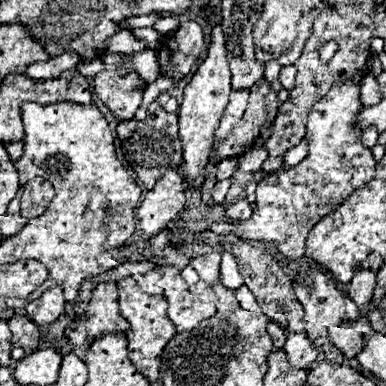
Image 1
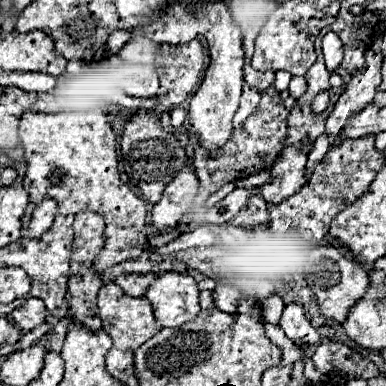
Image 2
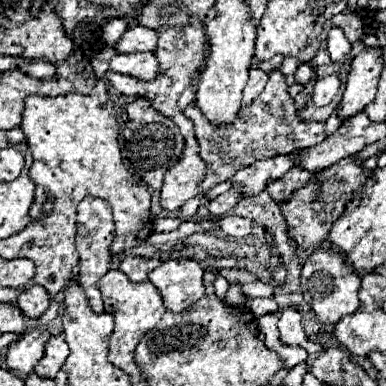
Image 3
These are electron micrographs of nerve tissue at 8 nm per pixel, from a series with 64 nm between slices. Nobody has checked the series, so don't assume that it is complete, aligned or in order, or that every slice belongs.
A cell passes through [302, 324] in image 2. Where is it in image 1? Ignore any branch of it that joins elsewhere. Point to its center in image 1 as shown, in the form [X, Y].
[302, 355]

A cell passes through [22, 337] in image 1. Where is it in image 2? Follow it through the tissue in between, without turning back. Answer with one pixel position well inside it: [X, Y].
[4, 332]

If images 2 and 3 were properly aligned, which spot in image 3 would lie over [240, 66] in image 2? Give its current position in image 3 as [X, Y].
[245, 54]

